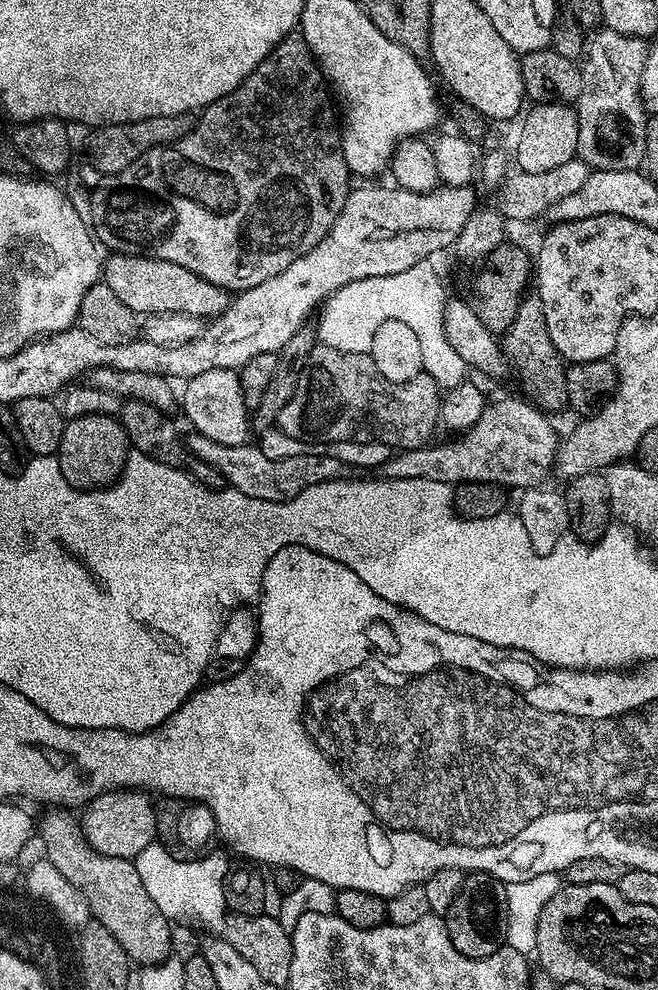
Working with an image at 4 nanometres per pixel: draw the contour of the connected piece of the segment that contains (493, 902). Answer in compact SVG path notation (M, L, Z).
M485 872L467 873L462 882L462 890L458 898L454 898L443 922L448 928L450 942L454 950L458 950L458 954L466 954L466 958L493 956L506 944L504 935L508 929L508 907L504 881Z

